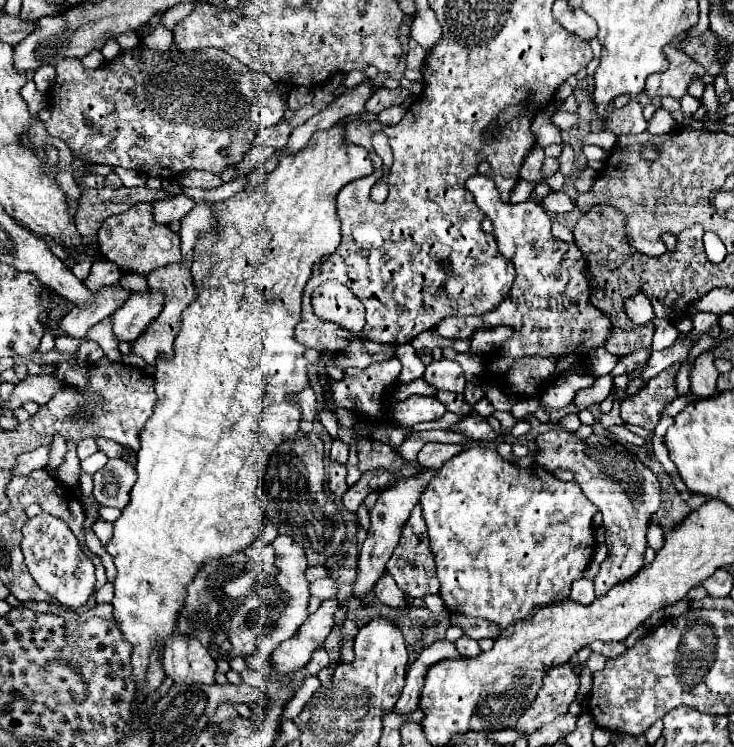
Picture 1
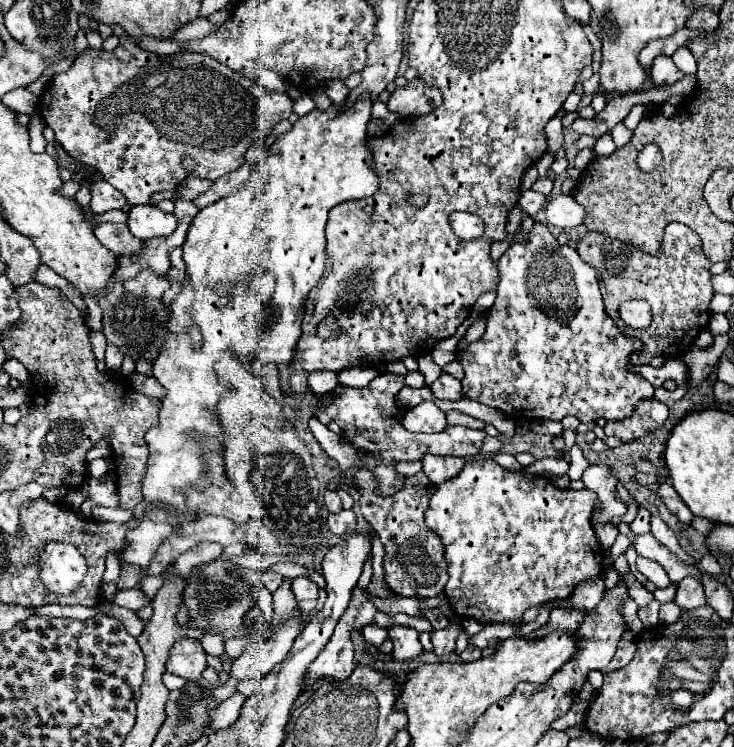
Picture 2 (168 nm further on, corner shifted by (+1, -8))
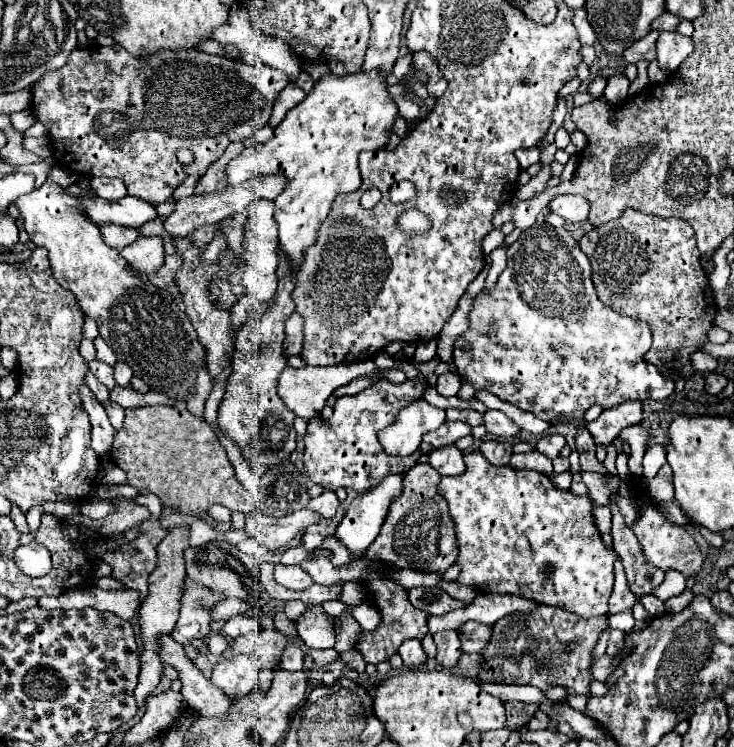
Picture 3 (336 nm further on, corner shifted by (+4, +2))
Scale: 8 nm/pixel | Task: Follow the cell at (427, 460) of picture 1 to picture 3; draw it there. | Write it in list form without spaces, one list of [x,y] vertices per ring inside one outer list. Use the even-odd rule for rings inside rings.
[[[444,446],[430,454],[430,464],[440,476],[460,476],[464,466],[464,454],[456,446]]]

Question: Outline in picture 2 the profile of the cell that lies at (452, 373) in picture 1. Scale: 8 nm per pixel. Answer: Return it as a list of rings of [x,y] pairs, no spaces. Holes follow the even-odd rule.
[[[443,372],[429,388],[441,400],[459,400],[459,398],[463,398],[461,382],[457,378],[453,378],[451,374],[447,374],[447,372]]]

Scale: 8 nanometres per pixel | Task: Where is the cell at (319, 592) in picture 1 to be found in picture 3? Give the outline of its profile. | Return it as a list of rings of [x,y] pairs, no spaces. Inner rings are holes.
[[[284,564],[274,566],[274,580],[290,590],[304,590],[312,584],[312,578],[300,566],[284,566]]]

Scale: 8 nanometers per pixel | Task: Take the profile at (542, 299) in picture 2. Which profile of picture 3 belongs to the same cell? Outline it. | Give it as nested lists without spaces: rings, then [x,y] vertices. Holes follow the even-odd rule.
[[[546,222],[524,230],[508,248],[508,264],[498,276],[496,286],[474,298],[472,310],[468,312],[470,326],[454,342],[454,364],[466,378],[462,380],[458,396],[474,398],[478,388],[486,388],[500,400],[532,412],[550,424],[582,420],[594,404],[614,408],[626,400],[668,398],[674,392],[674,382],[644,360],[652,346],[650,326],[606,308],[596,296],[590,274],[590,260],[580,248],[576,258],[576,240],[568,230],[550,228]]]

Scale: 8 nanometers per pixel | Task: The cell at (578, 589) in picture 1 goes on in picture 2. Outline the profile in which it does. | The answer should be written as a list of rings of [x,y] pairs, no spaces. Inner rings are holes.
[[[555,608],[551,612],[549,622],[541,630],[527,634],[527,638],[541,638],[541,634],[545,634],[545,630],[577,630],[583,622],[583,616],[585,614],[575,608]]]

